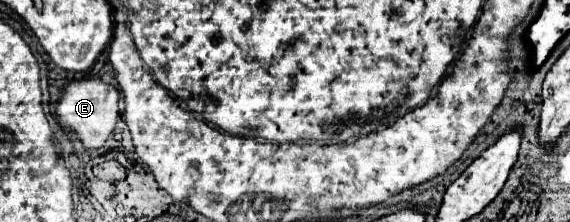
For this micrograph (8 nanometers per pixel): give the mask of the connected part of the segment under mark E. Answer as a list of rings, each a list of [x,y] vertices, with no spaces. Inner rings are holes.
[[[102,78],[70,80],[64,86],[62,98],[56,104],[56,114],[60,118],[60,124],[74,130],[86,148],[100,148],[104,146],[106,138],[112,134],[116,120],[120,116],[118,100],[120,100],[120,92],[112,84],[104,82]]]

